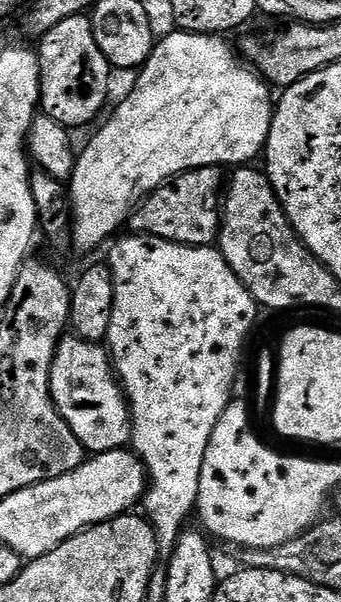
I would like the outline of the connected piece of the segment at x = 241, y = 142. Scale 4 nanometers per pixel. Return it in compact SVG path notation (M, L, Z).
M176 29L175 34L167 34L156 41L153 52L149 60L138 71L139 79L135 82L135 87L123 98L123 103L111 114L111 119L92 136L87 142L87 147L78 151L75 159L75 172L69 180L69 238L79 250L95 250L102 242L110 243L112 239L120 233L122 226L130 219L134 209L143 201L147 195L166 186L171 179L178 174L183 174L187 170L200 170L206 166L217 166L220 168L239 168L244 164L251 164L255 157L264 153L269 128L271 127L271 116L273 113L273 93L272 87L264 82L262 77L254 69L249 68L246 61L241 60L236 47L231 46L226 41L226 37L218 34L193 34L189 30Z

